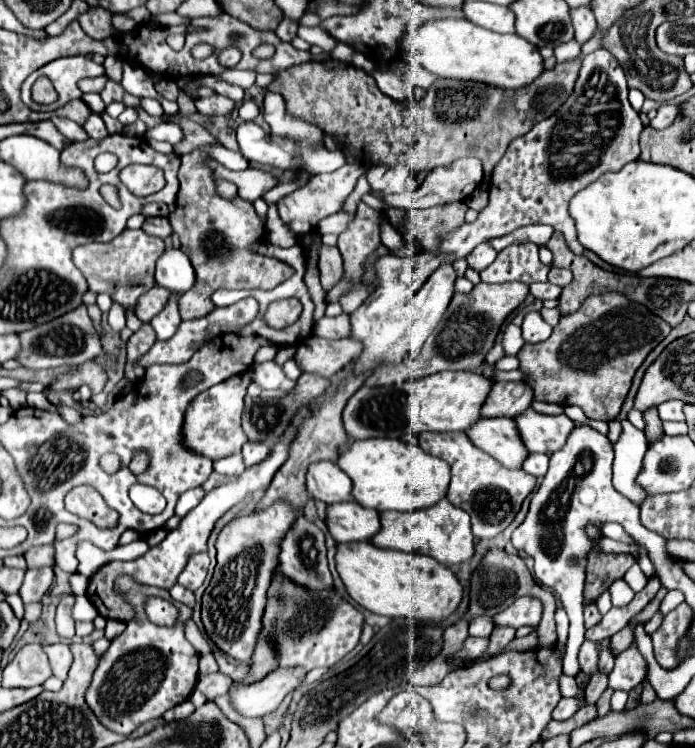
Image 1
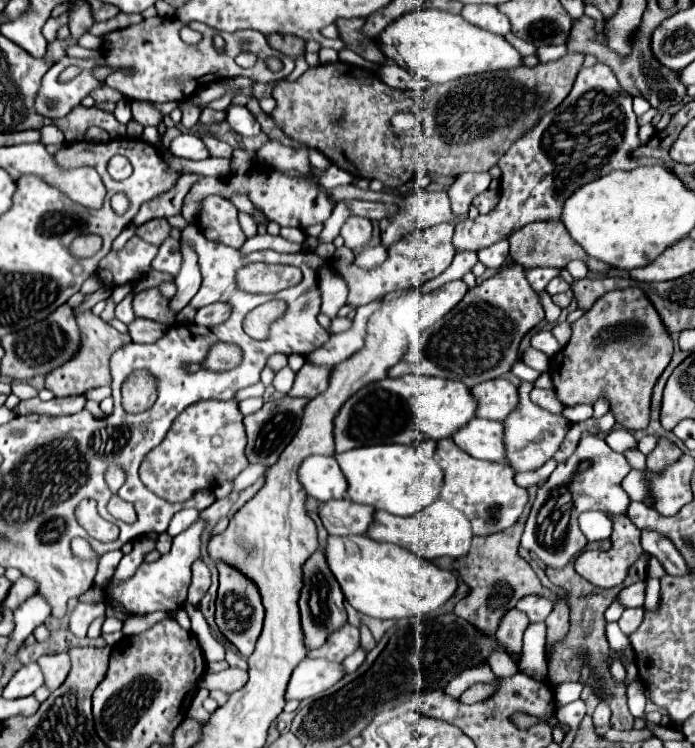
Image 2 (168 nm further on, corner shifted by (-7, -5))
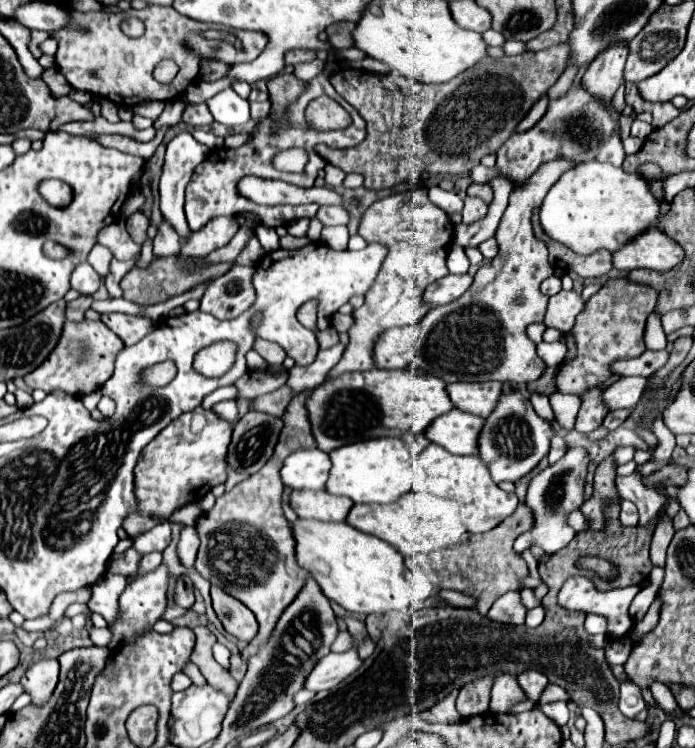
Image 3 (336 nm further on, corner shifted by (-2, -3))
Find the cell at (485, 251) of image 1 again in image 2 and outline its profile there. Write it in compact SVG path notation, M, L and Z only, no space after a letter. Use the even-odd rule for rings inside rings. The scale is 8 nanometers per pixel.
M498 241L486 249L480 249L478 259L486 269L498 269L500 265L504 265L508 255L508 241Z

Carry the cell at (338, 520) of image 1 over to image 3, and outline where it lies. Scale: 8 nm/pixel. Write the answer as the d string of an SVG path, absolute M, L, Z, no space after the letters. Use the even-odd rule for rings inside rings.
M295 489L289 497L289 505L303 519L319 519L319 521L345 521L353 501L347 497L337 497L327 491L305 491Z

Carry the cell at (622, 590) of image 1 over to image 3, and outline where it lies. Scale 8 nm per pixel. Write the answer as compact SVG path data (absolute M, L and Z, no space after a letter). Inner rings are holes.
M587 615L585 619L585 631L595 635L595 633L607 633L607 619L601 615Z

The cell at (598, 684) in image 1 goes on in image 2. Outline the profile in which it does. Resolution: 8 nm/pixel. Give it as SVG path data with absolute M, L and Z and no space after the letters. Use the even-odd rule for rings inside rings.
M606 701L598 703L592 719L594 719L594 725L608 725L608 721L610 721L610 707L608 707Z

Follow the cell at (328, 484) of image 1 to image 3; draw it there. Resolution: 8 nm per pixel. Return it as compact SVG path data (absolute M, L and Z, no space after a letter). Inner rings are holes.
M299 449L293 451L281 469L281 479L291 489L325 489L329 477L331 461L329 455L313 449Z

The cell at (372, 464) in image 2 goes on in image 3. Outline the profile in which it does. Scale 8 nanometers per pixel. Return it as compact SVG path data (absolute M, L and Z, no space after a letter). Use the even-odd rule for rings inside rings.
M379 437L343 445L331 451L329 457L333 467L325 489L333 495L345 495L353 499L353 503L393 503L399 495L411 491L415 481L425 479L425 471L419 467L417 459L411 457L405 441L399 437Z

